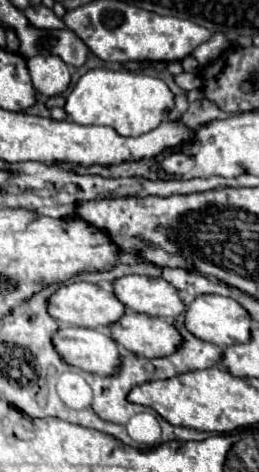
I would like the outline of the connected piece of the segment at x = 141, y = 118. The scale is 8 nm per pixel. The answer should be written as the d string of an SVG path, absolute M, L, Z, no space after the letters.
M90 69L84 73L76 87L66 97L64 111L78 125L106 125L118 135L138 137L160 125L166 111L174 107L174 95L168 85L142 71L112 71L112 69Z

